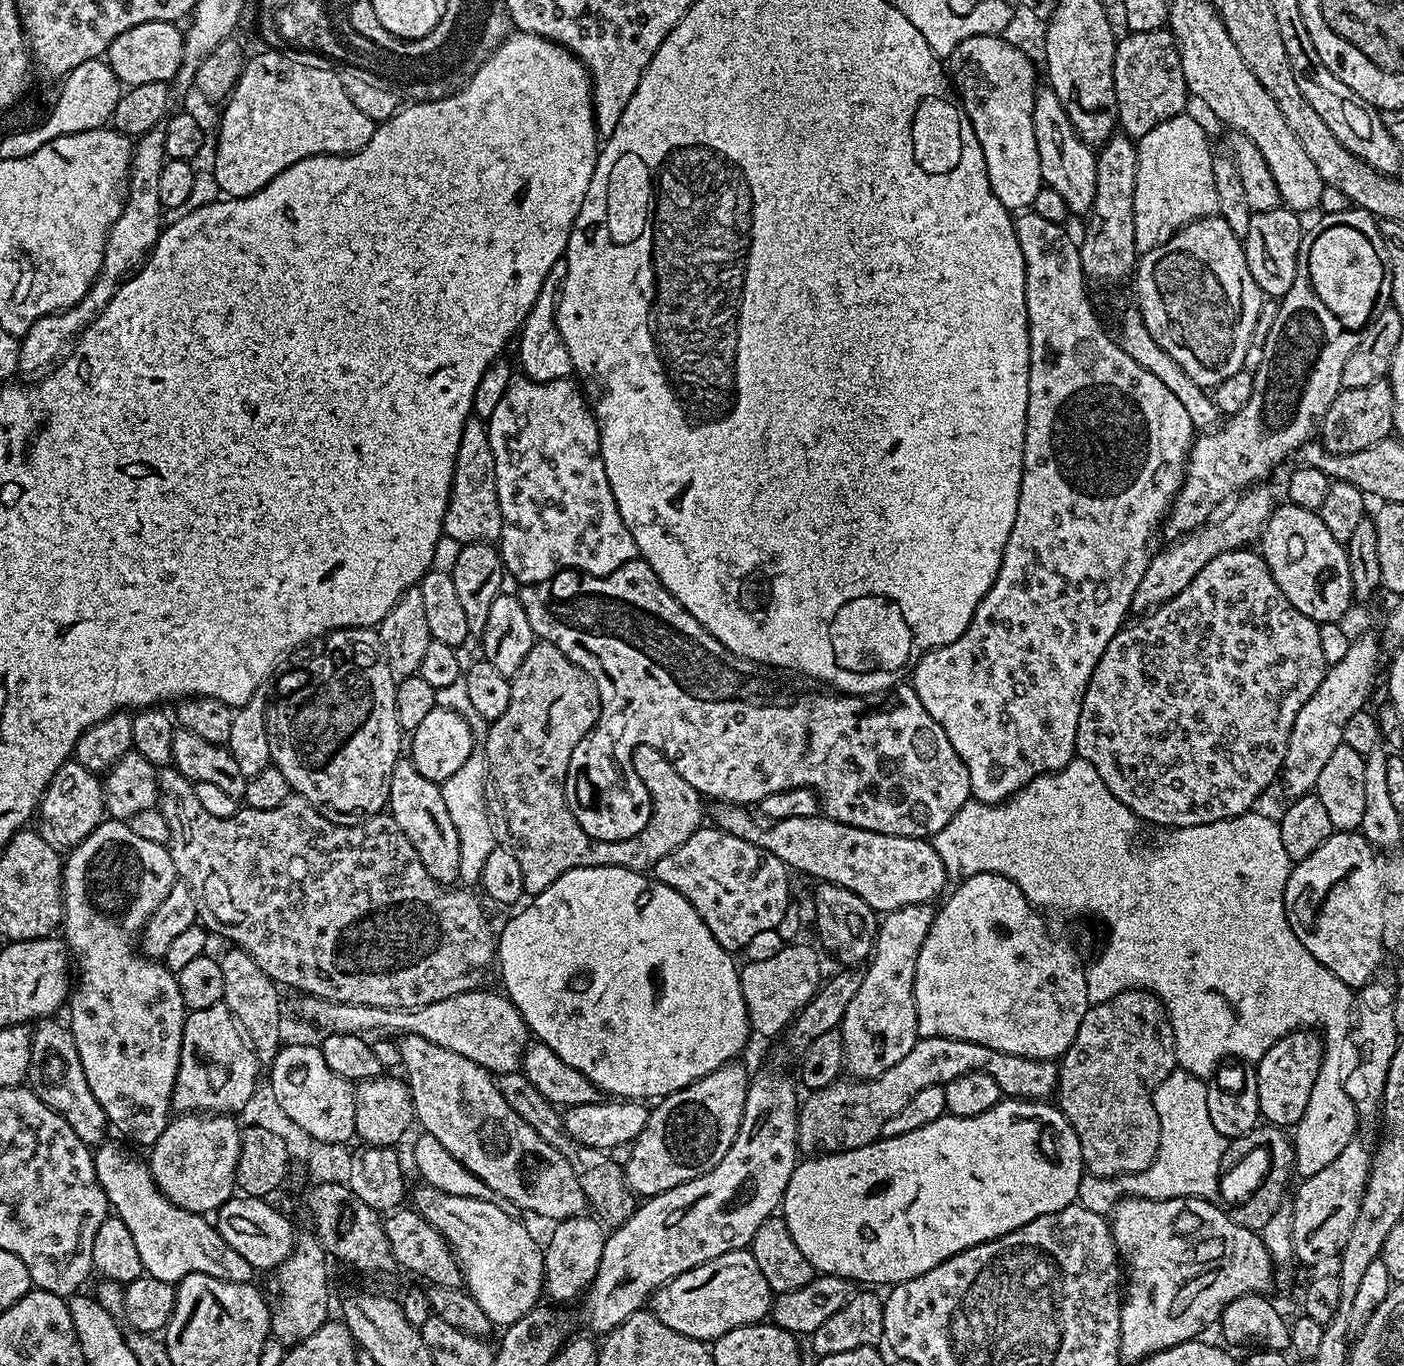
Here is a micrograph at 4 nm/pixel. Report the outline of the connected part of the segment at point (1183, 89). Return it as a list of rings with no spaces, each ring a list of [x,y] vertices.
[[[1167,27],[1149,32],[1128,32],[1117,39],[1114,54],[1114,98],[1118,106],[1116,123],[1119,131],[1133,138],[1150,134],[1154,126],[1181,115],[1187,109],[1184,107],[1190,101],[1190,93],[1182,74],[1180,51],[1176,49],[1176,40]]]

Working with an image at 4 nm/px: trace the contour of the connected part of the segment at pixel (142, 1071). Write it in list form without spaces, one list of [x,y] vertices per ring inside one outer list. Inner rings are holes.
[[[105,819],[98,825],[77,848],[71,849],[64,860],[64,919],[62,921],[62,939],[71,955],[80,959],[80,985],[75,985],[70,996],[68,1016],[72,1019],[70,1031],[74,1042],[78,1046],[78,1058],[82,1058],[82,1070],[86,1070],[86,1082],[90,1082],[90,1090],[94,1090],[94,1098],[98,1098],[98,1106],[106,1114],[109,1125],[116,1128],[125,1136],[125,1141],[133,1140],[136,1144],[151,1146],[157,1138],[166,1130],[172,1108],[172,1091],[178,1074],[178,1062],[180,1061],[180,1047],[182,1046],[182,1030],[186,1009],[182,1002],[182,994],[178,990],[176,973],[171,972],[163,962],[149,960],[147,956],[137,951],[138,937],[148,925],[150,914],[158,910],[158,906],[170,894],[170,890],[178,882],[176,867],[172,861],[172,853],[167,847],[158,842],[146,842],[146,838],[134,834],[131,823],[123,820]]]

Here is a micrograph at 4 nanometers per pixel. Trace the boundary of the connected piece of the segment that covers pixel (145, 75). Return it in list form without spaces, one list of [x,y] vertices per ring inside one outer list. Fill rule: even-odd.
[[[170,20],[142,22],[114,38],[106,53],[110,70],[120,80],[121,85],[133,88],[146,82],[168,84],[175,81],[184,57],[184,32],[179,23]]]

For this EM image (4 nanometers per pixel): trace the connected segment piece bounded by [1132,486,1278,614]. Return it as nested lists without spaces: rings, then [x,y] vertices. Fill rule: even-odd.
[[[1253,486],[1247,489],[1231,505],[1233,508],[1221,520],[1213,518],[1203,528],[1173,539],[1169,548],[1164,548],[1161,552],[1159,549],[1146,566],[1146,574],[1142,574],[1142,582],[1138,582],[1138,590],[1134,590],[1132,612],[1147,614],[1153,608],[1159,608],[1161,604],[1174,598],[1182,590],[1186,590],[1186,586],[1190,586],[1198,570],[1202,570],[1202,566],[1206,566],[1210,558],[1251,545],[1251,540],[1252,543],[1259,541],[1260,533],[1264,531],[1266,522],[1272,516],[1272,509],[1278,504],[1278,500],[1272,497],[1271,490],[1264,487],[1268,486]]]

